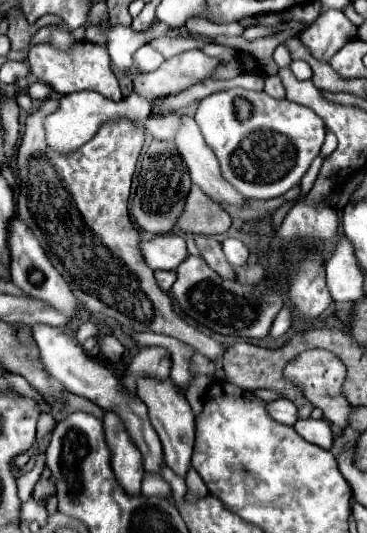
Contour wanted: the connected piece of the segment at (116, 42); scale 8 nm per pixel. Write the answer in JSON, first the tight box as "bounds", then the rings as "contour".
{"bounds":[98,19,168,81],"contour":[[[102,19],[98,23],[98,27],[102,27],[106,33],[106,49],[108,49],[112,65],[116,69],[124,71],[132,81],[138,75],[142,75],[142,71],[138,71],[134,65],[134,53],[142,45],[146,45],[154,39],[162,39],[164,33],[168,31],[168,25],[162,21],[152,23],[144,31],[132,31],[130,27],[124,27],[124,25],[112,25],[108,19]]]}

